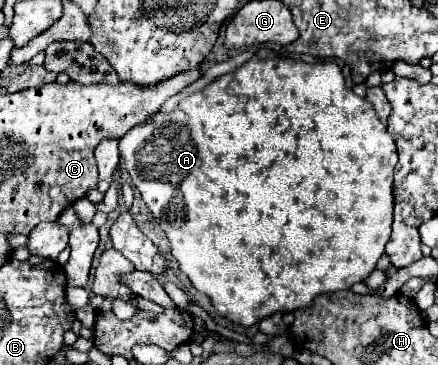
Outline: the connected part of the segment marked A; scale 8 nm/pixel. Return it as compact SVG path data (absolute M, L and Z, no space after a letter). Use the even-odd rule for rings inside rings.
M253 56L231 74L231 82L229 74L223 74L211 84L207 84L203 90L183 98L173 112L161 116L153 114L143 124L133 126L119 140L119 152L125 160L125 168L131 176L131 182L141 192L141 198L147 204L155 222L167 234L171 254L179 262L179 268L189 276L191 284L199 292L211 298L213 306L221 316L239 326L253 326L275 312L293 312L297 308L311 306L315 296L347 290L355 282L363 282L375 270L377 260L385 252L385 242L391 235L395 204L391 187L398 162L395 138L379 120L373 104L365 98L359 98L357 94L353 94L351 88L345 86L341 68L335 62L307 64L283 56L271 56L265 60Z

